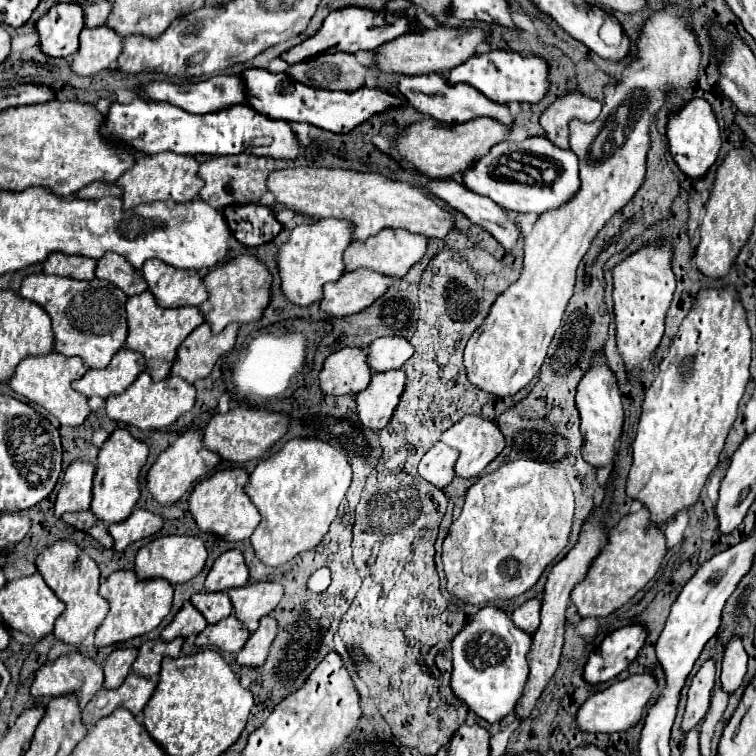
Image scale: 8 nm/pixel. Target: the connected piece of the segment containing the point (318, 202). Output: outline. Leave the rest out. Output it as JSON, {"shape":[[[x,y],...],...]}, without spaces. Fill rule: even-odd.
{"shape":[[[300,166],[270,172],[266,184],[282,206],[312,220],[348,220],[352,224],[352,240],[366,240],[378,234],[382,228],[404,228],[426,238],[444,238],[454,226],[454,218],[434,200],[430,200],[420,188],[374,172]]]}

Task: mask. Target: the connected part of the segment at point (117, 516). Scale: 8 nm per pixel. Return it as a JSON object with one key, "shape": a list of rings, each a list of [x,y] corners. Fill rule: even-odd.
{"shape":[[[116,428],[110,434],[110,438],[104,442],[104,446],[98,452],[98,466],[96,466],[96,474],[94,474],[90,512],[98,520],[102,520],[106,524],[116,524],[130,516],[134,504],[140,498],[138,474],[140,474],[142,466],[146,464],[146,458],[148,458],[148,446],[144,442],[132,438],[128,430]]]}

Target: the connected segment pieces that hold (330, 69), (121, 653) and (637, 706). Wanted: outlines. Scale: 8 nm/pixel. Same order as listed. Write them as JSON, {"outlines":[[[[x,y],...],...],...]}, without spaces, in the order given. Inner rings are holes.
{"outlines":[[[[336,52],[336,54],[320,54],[306,62],[298,62],[286,70],[298,82],[324,88],[324,90],[342,90],[356,92],[364,86],[368,68],[356,62],[354,54]]],[[[118,648],[106,658],[106,664],[104,664],[104,688],[106,690],[114,690],[124,682],[124,678],[128,676],[132,668],[132,662],[136,660],[136,654],[138,650],[134,648]]],[[[646,672],[646,674],[638,674],[638,676],[630,676],[626,680],[614,682],[610,688],[590,696],[582,708],[578,710],[576,716],[576,724],[580,732],[604,732],[604,734],[614,734],[614,732],[626,732],[632,726],[636,726],[642,716],[644,716],[644,708],[650,700],[650,696],[656,692],[656,676]]]]}

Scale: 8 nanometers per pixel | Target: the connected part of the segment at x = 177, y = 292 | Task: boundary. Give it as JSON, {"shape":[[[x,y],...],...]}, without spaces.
{"shape":[[[148,260],[140,272],[160,308],[200,306],[208,298],[202,278],[194,270],[178,270],[160,260]]]}

